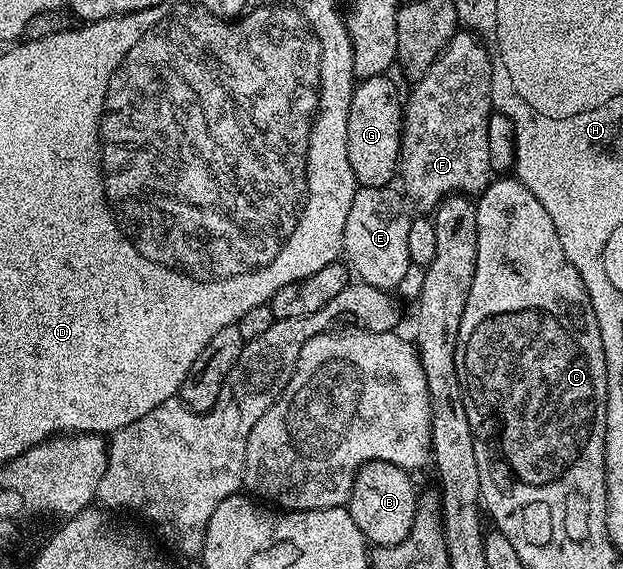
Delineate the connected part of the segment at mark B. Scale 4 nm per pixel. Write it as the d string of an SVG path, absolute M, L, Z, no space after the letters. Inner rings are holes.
M375 459L371 463L365 463L356 473L350 490L348 510L352 521L360 525L360 533L364 533L367 544L391 547L400 545L400 541L408 537L420 502L420 496L414 492L414 483L410 479L413 479L411 472L388 461Z

